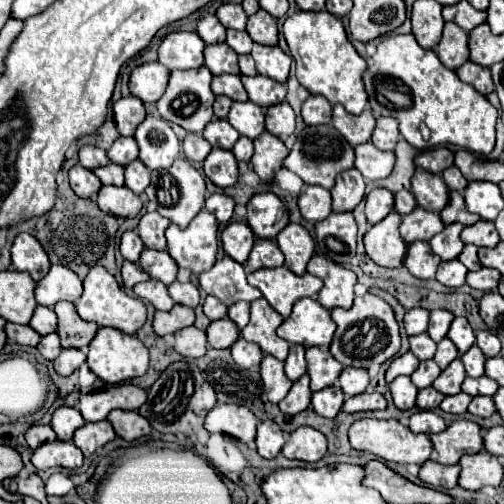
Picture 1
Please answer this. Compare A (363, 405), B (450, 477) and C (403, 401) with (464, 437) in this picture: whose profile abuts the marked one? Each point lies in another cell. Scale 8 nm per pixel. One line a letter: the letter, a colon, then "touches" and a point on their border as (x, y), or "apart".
A: apart
B: touches (441, 463)
C: apart

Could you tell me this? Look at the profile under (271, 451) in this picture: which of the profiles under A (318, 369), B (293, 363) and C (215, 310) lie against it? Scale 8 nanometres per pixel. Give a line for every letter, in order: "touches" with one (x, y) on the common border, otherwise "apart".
A: apart
B: apart
C: apart

